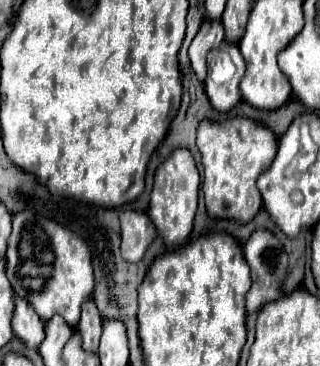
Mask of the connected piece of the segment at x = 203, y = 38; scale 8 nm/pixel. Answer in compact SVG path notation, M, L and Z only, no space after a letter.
M205 20L197 32L197 36L193 38L191 46L189 46L189 58L191 58L191 66L195 70L195 76L199 82L203 82L203 78L207 76L207 52L215 46L219 46L219 42L225 40L223 34L223 26L219 20L211 22Z

